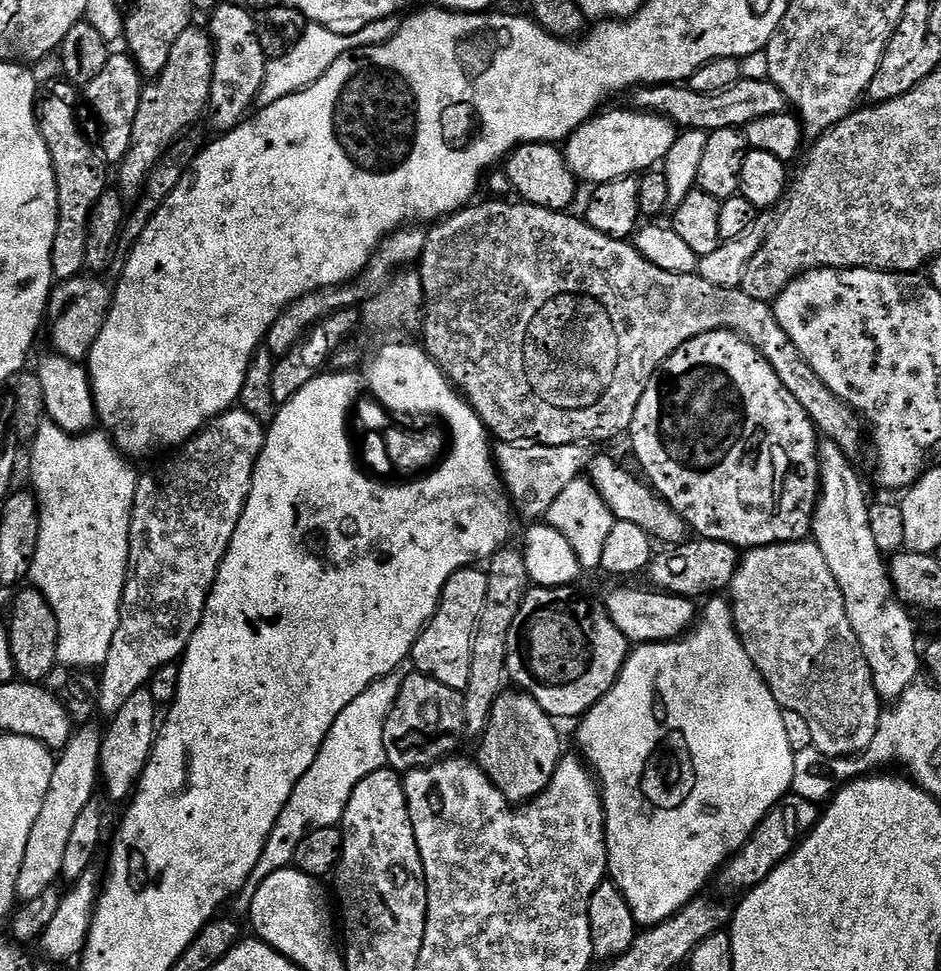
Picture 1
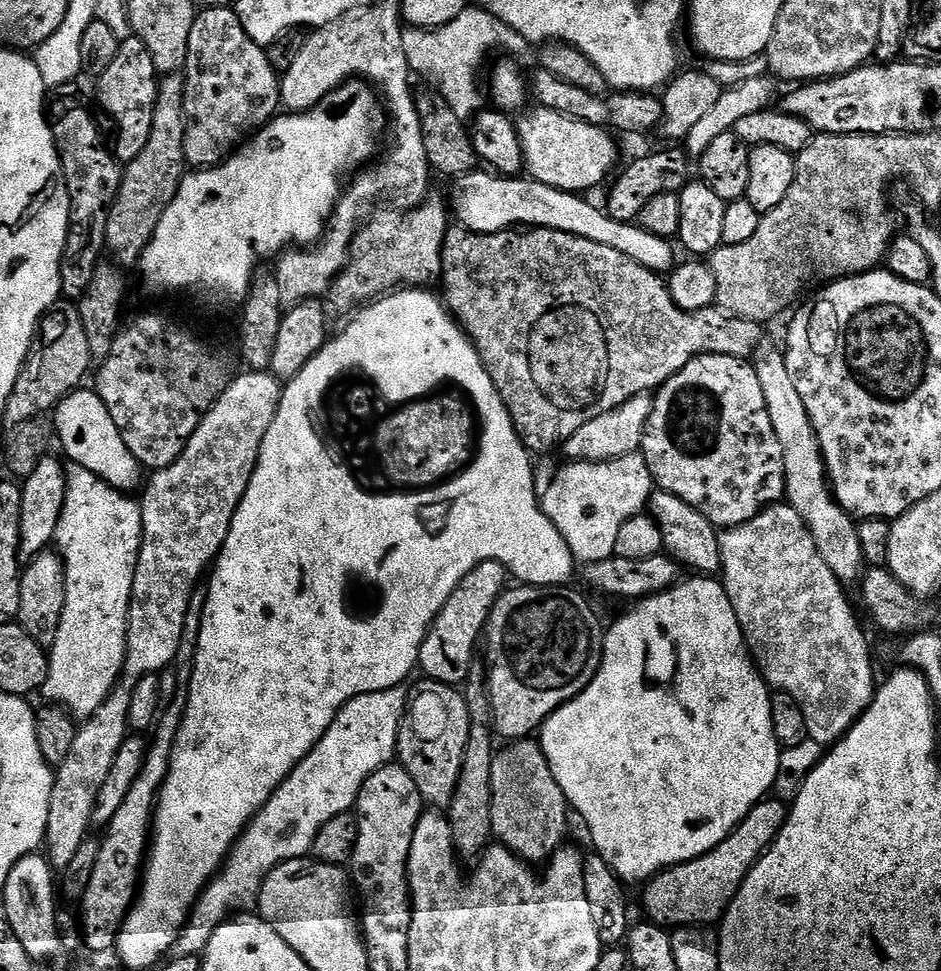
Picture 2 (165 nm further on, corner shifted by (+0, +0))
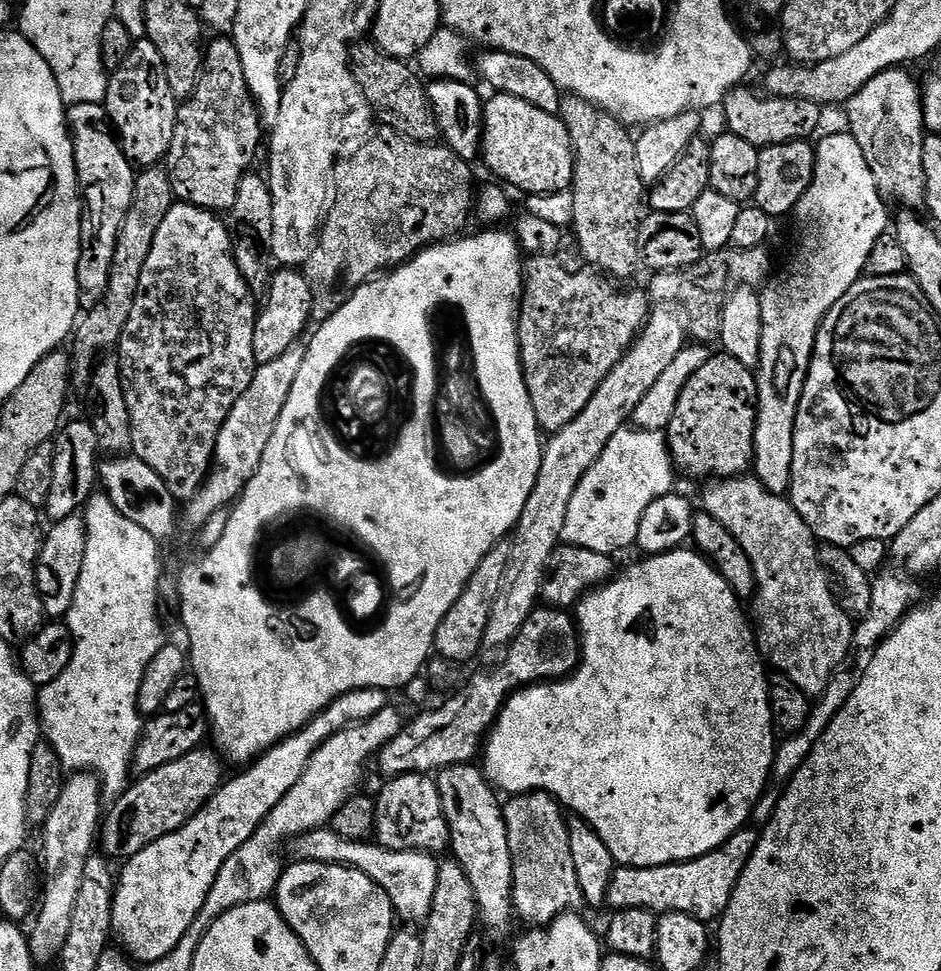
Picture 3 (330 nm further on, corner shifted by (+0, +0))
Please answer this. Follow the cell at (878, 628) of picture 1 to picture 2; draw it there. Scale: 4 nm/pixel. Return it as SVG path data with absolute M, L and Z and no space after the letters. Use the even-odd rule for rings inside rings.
M766 348L755 357L754 367L758 382L762 382L762 394L766 397L770 424L774 426L774 434L778 434L778 442L782 442L784 475L787 477L787 503L791 504L794 510L798 510L798 514L806 522L818 546L818 554L822 554L822 562L826 562L826 566L834 570L840 581L859 581L866 568L866 559L858 536L857 521L836 501L836 495L832 492L818 434L810 422L810 414L806 414L806 405L790 378L790 370L786 370L784 352Z

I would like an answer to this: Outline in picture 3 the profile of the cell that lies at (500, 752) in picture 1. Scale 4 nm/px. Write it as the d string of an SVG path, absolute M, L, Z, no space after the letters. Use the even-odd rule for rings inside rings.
M522 792L511 797L503 805L506 818L506 834L510 838L510 858L514 878L512 879L512 902L514 912L528 926L543 926L557 920L563 912L579 909L582 890L578 886L578 874L574 870L574 858L570 854L570 834L565 809L549 792Z

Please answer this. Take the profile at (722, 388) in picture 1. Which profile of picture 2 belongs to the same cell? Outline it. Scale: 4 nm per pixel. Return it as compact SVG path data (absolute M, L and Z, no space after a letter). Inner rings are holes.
M695 356L689 364L682 366L682 370L678 370L678 374L674 374L663 386L656 389L652 396L650 422L646 422L644 431L642 455L646 466L650 466L653 485L659 491L669 492L682 498L682 502L694 506L718 530L742 526L753 520L765 508L771 508L772 505L781 503L786 496L787 477L784 475L782 442L778 442L778 434L774 434L774 426L770 424L766 397L762 394L762 382L758 382L755 367L747 359L738 356Z

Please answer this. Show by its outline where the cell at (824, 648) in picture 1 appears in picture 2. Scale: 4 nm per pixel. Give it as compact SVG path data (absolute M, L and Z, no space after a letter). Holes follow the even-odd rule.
M781 502L765 508L750 522L720 532L722 583L734 606L744 643L769 689L785 692L806 714L808 739L831 746L851 730L876 695L878 679L872 673L872 652L864 628L844 593L845 585L822 562L806 522L792 505Z

